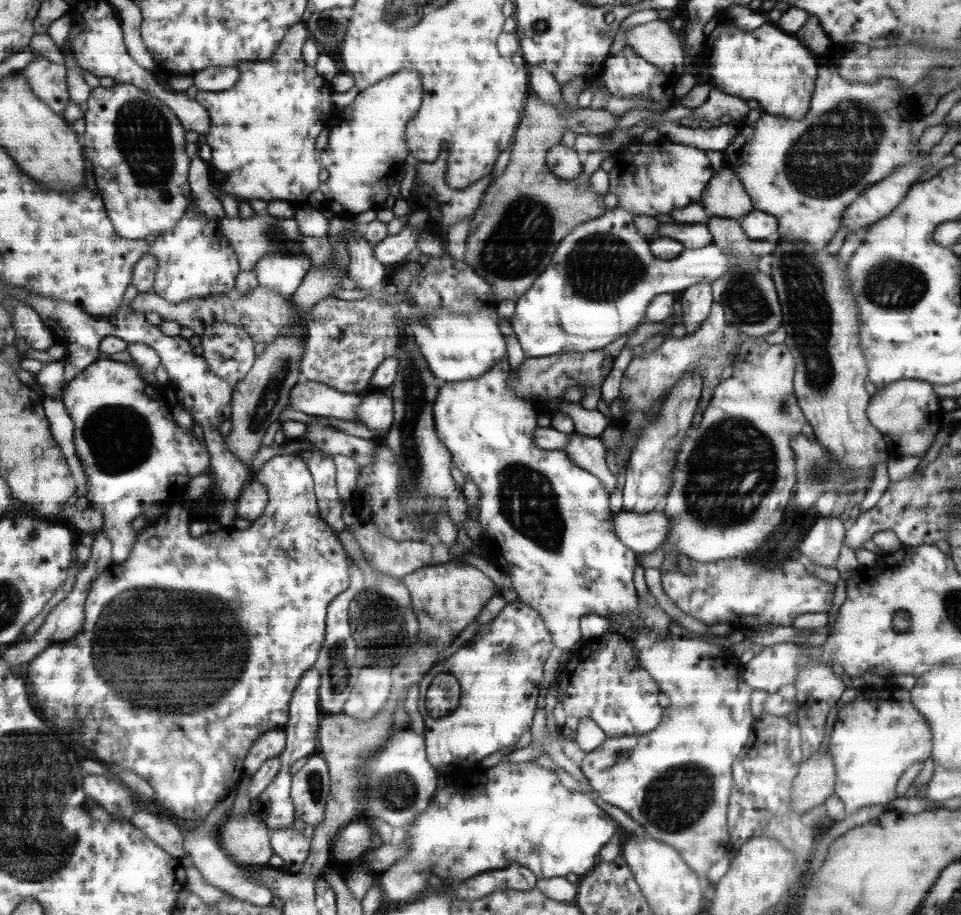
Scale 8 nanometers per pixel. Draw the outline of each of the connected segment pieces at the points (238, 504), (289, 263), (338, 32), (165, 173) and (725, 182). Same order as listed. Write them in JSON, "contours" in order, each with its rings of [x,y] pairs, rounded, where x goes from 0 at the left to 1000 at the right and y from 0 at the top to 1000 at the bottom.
{"contours":[[[[261,525],[245,550],[246,566],[254,566],[261,573],[274,564],[275,555],[279,552],[277,531]]],[[[280,275],[266,287],[263,296],[267,299],[268,311],[290,317],[298,326],[310,316],[323,294],[323,283],[315,278],[300,280],[292,275]]],[[[345,9],[345,11],[325,14],[323,21],[317,24],[317,28],[327,39],[327,45],[334,55],[351,61],[354,50],[360,43],[362,23],[366,19],[366,13],[366,10]]],[[[122,91],[117,95],[104,93],[97,98],[91,114],[89,169],[97,178],[101,203],[125,258],[150,262],[154,256],[166,258],[178,252],[194,232],[200,214],[197,204],[198,173],[191,166],[194,141],[187,138],[185,129],[173,114],[169,114],[168,109],[164,111],[139,92]]],[[[751,184],[743,190],[728,220],[738,236],[750,236],[762,240],[772,239],[786,230],[772,197],[759,184]]]]}

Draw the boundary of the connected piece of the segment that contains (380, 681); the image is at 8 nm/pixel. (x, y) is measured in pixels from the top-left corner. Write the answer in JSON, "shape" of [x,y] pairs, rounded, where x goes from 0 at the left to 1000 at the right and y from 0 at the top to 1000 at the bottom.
{"shape":[[[400,730],[377,732],[373,745],[368,748],[366,761],[362,762],[356,773],[356,779],[362,783],[375,783],[377,787],[390,784],[404,763],[408,743],[410,741],[407,739],[400,739]]]}

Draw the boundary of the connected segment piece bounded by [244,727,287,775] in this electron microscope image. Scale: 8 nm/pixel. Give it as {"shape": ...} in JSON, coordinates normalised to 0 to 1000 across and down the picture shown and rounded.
{"shape":[[[291,795],[278,798],[277,801],[271,803],[258,821],[256,835],[254,835],[256,846],[263,847],[268,844],[277,831],[290,826],[296,821],[299,810],[298,803],[297,798]]]}

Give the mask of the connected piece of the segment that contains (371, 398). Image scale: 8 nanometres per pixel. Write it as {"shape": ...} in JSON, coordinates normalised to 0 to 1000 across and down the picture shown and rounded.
{"shape":[[[394,426],[378,435],[378,440],[374,446],[374,455],[371,455],[371,459],[367,459],[367,461],[383,466],[389,472],[389,477],[400,479],[407,468],[408,460],[408,434],[405,435]]]}

